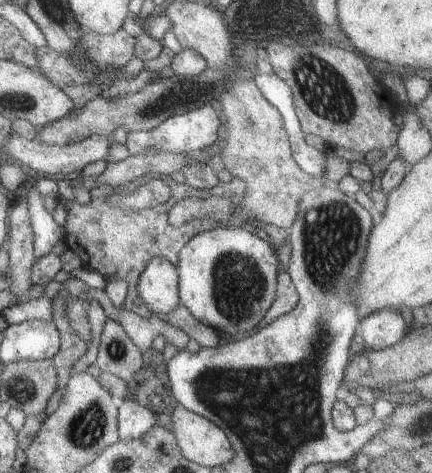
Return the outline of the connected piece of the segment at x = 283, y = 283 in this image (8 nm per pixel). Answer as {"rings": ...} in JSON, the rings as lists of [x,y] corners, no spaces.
{"rings":[[[281,269],[278,272],[278,283],[274,303],[266,312],[262,322],[257,326],[257,328],[255,328],[255,330],[253,330],[253,332],[257,332],[259,328],[262,329],[265,325],[273,322],[277,317],[287,314],[297,306],[298,302],[298,292],[289,276],[289,273]]]}

